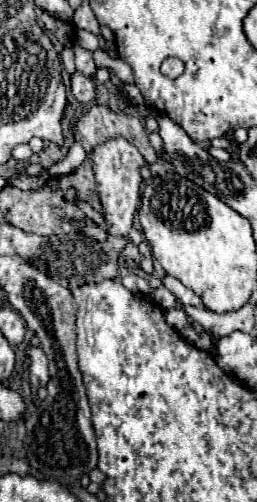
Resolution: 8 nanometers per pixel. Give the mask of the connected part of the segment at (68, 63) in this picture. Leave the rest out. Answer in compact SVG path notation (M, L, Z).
M74 44L66 46L66 48L62 50L62 54L60 54L62 64L64 64L64 70L68 72L68 76L74 76L74 72L76 72L76 68L74 68L74 54L72 54L72 46L74 46Z

